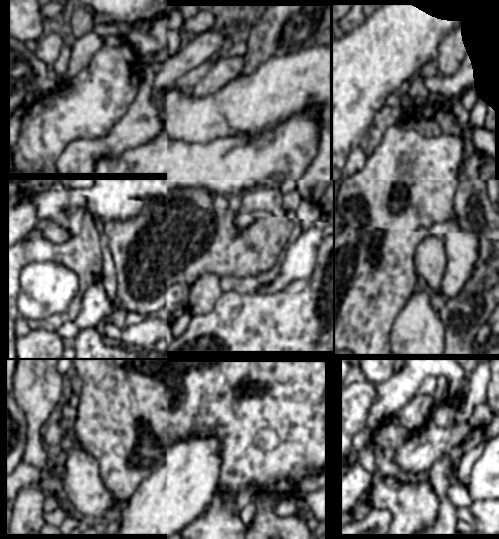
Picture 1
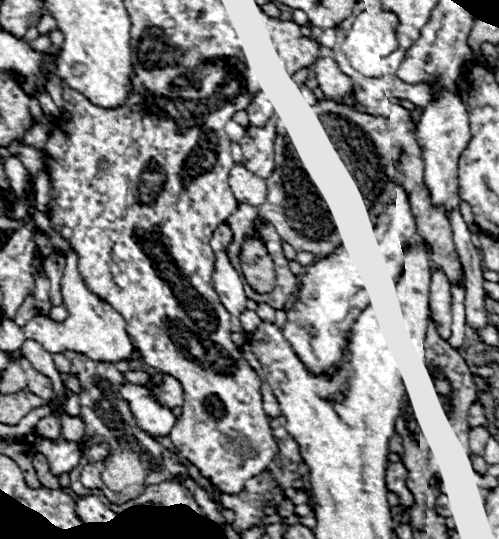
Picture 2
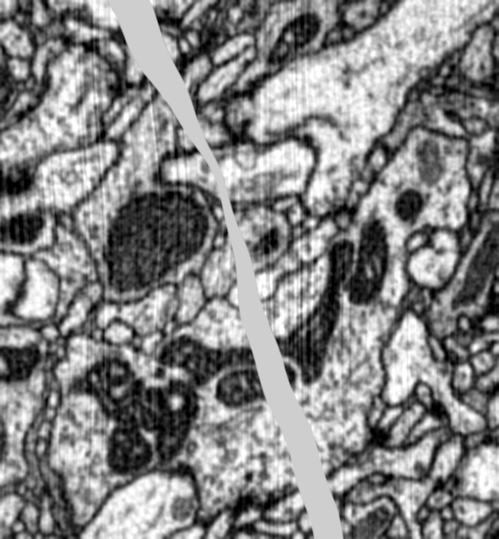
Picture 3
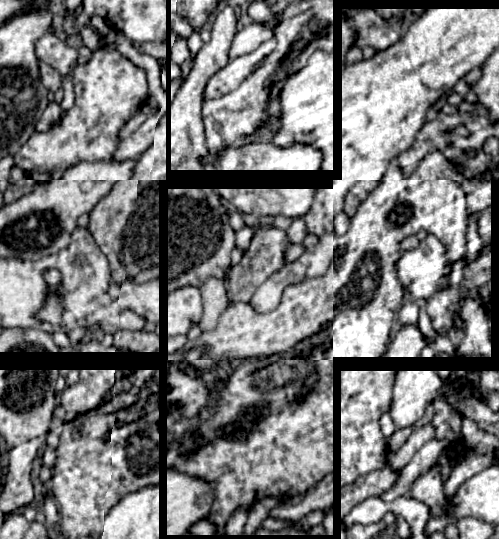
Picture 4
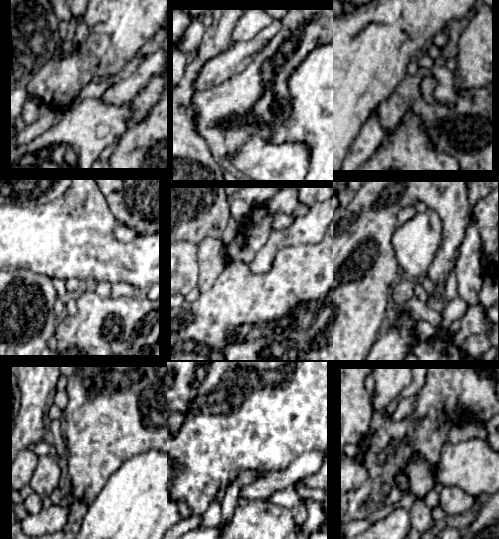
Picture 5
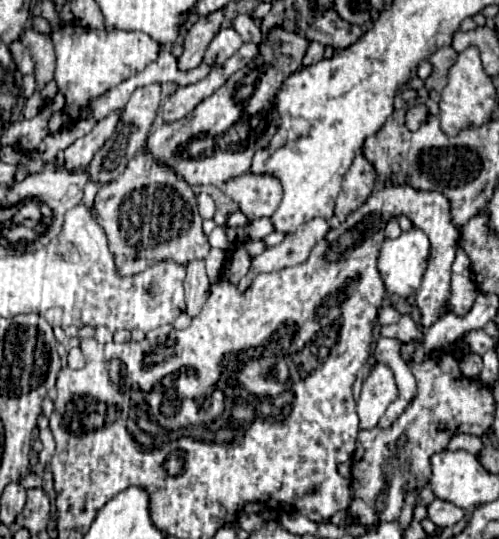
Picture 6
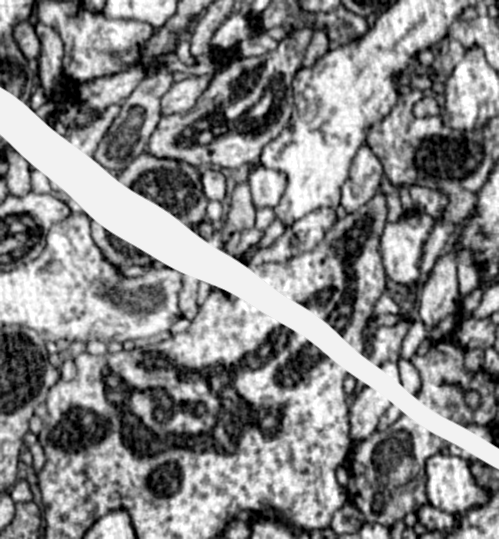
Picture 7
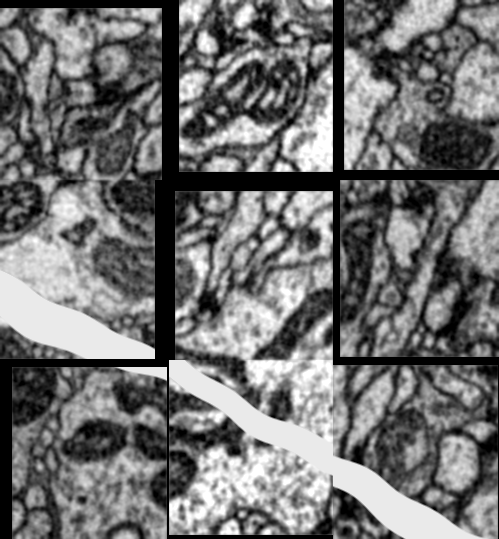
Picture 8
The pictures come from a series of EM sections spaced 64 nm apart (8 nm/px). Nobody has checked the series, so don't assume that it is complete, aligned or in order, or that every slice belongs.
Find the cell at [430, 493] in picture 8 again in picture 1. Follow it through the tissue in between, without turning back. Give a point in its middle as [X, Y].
[493, 519]

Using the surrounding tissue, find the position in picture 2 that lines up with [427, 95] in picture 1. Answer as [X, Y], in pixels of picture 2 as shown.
[288, 503]

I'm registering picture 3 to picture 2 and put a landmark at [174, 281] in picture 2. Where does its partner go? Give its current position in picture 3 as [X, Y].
[331, 307]

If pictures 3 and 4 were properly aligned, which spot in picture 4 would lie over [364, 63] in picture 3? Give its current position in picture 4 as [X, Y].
[387, 79]

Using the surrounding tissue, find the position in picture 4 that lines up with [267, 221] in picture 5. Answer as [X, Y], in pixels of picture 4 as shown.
[268, 256]

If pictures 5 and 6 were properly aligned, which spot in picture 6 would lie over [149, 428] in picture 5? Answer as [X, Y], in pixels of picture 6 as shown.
[136, 458]

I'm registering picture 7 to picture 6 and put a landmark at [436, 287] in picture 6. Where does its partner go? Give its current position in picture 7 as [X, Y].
[442, 277]

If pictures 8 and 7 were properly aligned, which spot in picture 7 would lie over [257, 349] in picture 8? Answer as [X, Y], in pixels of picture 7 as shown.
[238, 356]

